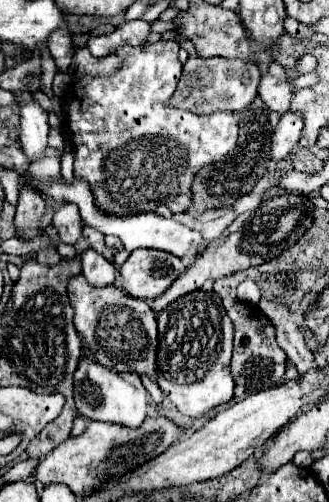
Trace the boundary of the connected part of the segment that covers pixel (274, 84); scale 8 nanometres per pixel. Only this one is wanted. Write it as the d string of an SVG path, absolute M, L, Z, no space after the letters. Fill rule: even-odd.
M265 75L259 83L259 97L263 99L263 103L283 115L289 111L289 101L291 101L291 83L285 79L277 79L273 75Z

